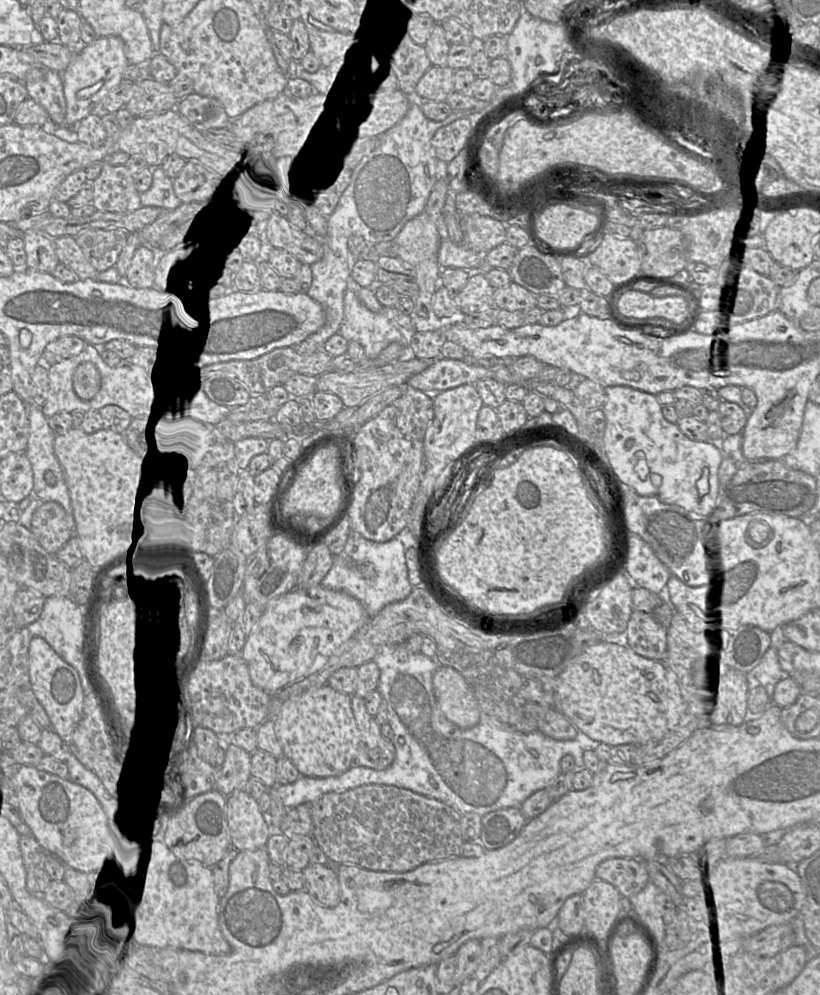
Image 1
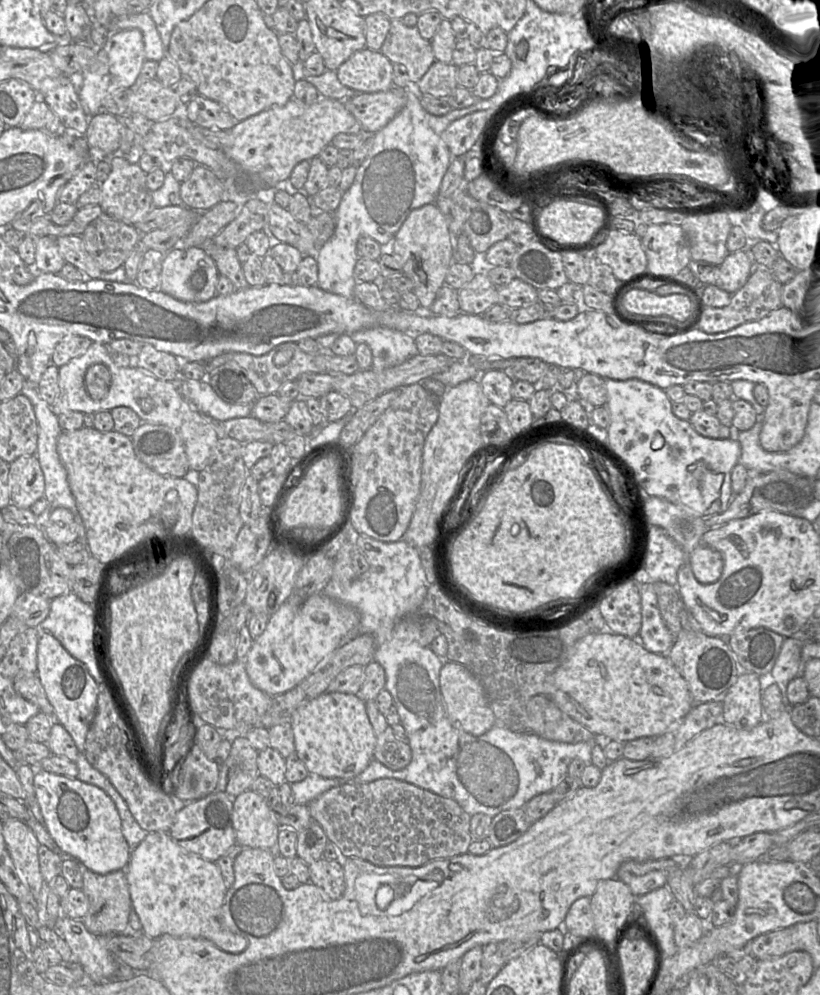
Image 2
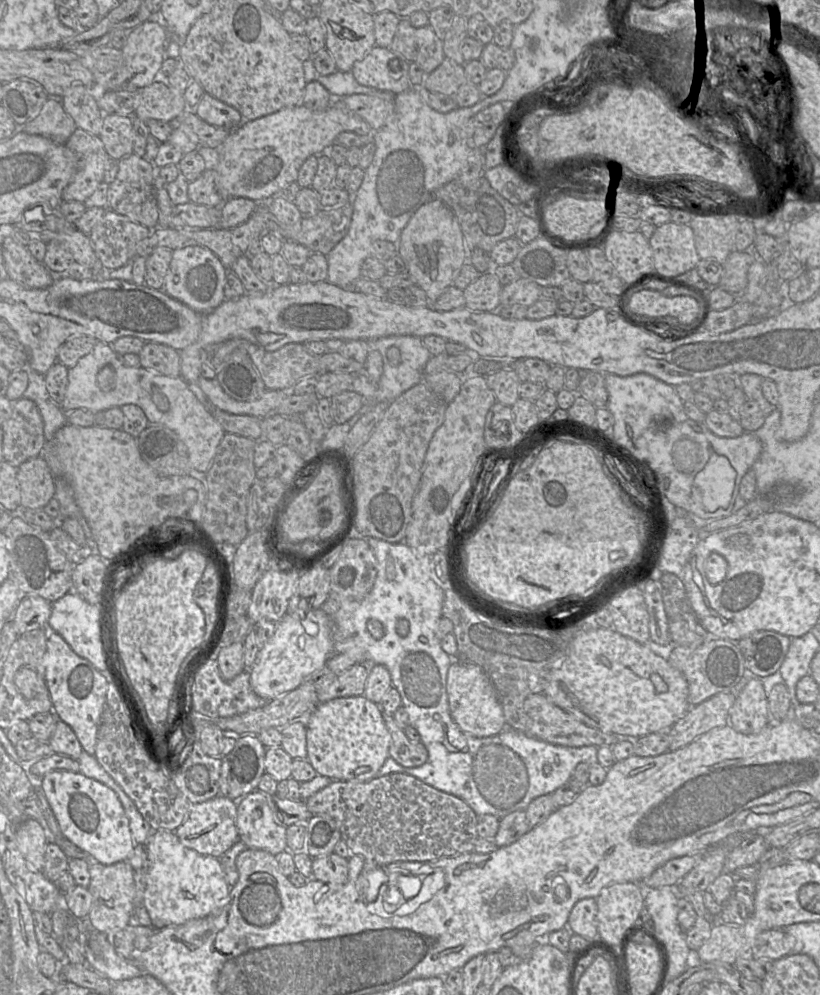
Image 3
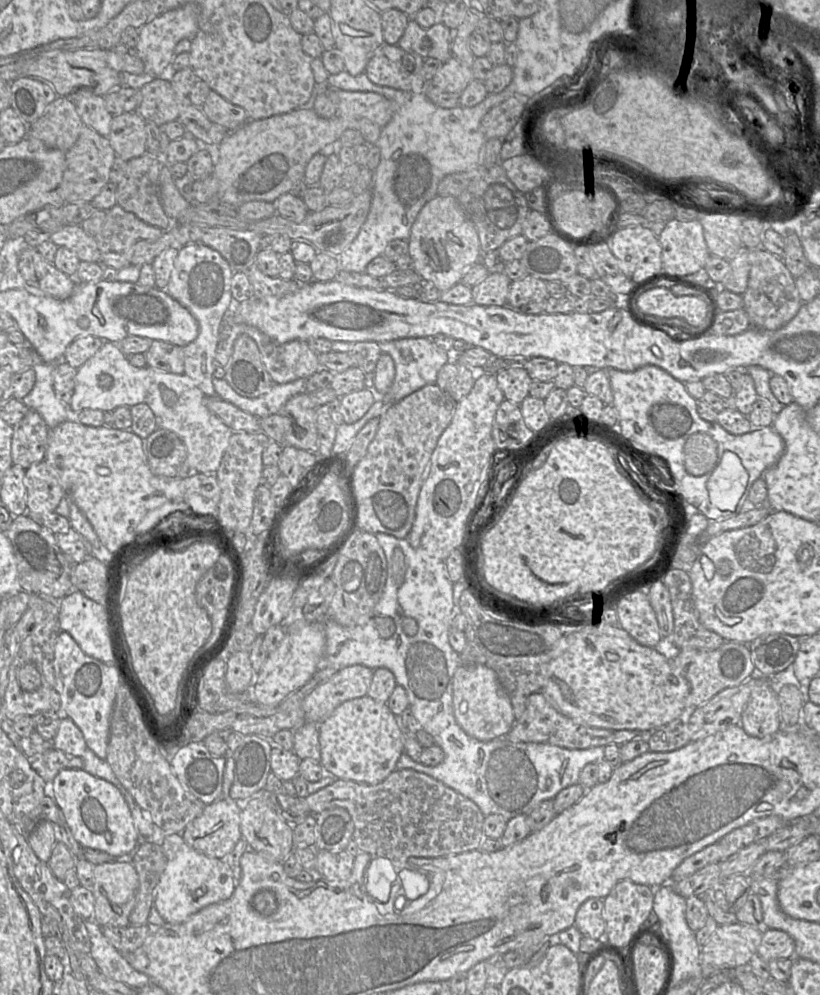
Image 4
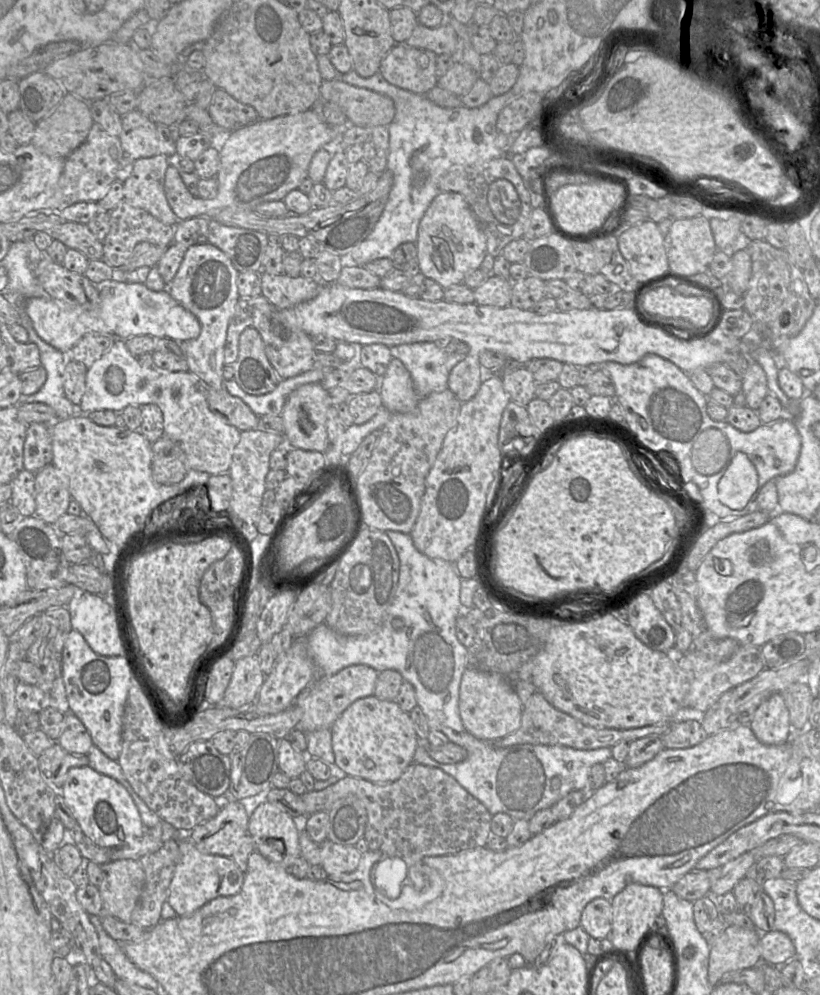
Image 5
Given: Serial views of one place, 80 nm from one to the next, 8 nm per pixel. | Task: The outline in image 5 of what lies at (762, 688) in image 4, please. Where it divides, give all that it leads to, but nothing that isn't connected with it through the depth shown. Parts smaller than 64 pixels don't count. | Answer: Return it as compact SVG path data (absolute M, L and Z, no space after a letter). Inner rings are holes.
M781 693L766 699L755 711L749 723L759 741L766 745L780 745L791 739L789 711Z

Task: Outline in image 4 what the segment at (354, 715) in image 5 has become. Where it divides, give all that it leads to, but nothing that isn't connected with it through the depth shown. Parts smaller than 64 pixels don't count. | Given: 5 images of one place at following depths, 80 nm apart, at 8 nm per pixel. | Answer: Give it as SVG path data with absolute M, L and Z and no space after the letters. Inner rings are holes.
M367 695L341 703L318 728L319 763L339 779L378 784L396 770L397 761L404 753L398 717L386 703Z

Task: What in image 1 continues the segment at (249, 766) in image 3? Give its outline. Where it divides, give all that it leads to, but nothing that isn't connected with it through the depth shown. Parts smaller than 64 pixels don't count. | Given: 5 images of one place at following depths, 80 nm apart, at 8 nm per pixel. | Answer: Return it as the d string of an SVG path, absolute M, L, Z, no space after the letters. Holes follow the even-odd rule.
M230 744L226 748L225 760L217 770L215 790L229 796L237 789L242 789L251 777L251 753L243 748Z

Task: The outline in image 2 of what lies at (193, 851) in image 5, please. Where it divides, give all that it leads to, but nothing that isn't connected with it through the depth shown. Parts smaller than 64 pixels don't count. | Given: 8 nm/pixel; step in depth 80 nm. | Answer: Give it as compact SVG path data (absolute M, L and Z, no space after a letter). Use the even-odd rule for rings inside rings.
M148 832L143 841L131 850L124 871L129 886L132 911L139 917L141 932L149 938L156 939L164 934L177 938L204 938L213 942L219 949L232 954L241 953L246 949L246 939L232 933L225 925L222 905L227 888L215 862L187 852L168 832Z

